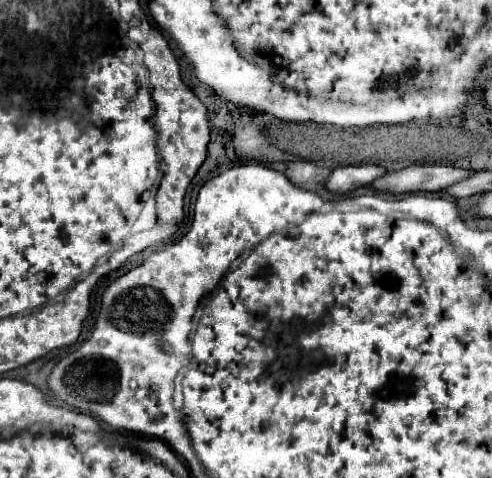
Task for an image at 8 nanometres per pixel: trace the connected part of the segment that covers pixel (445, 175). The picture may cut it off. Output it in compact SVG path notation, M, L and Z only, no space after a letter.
M408 166L398 172L388 172L384 178L372 182L376 190L390 194L412 194L412 192L440 192L464 178L472 170L454 166Z

